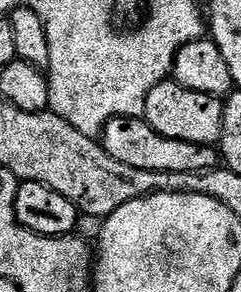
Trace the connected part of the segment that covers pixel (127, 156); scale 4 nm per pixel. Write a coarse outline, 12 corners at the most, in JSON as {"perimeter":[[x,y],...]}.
{"perimeter":[[117,116],[100,133],[136,170],[188,174],[219,167],[217,147],[164,138]]}

